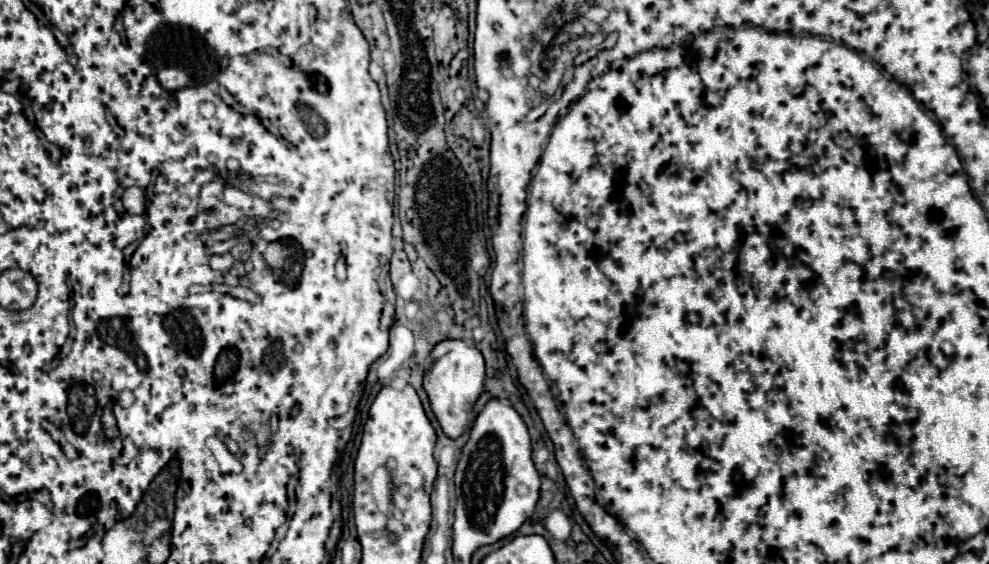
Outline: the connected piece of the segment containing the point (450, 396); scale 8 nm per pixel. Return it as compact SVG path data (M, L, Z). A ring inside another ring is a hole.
M443 340L433 348L431 368L425 372L423 388L429 396L433 414L437 416L443 432L449 438L457 438L463 434L469 420L469 412L479 394L483 392L483 380L485 380L485 360L473 342Z

